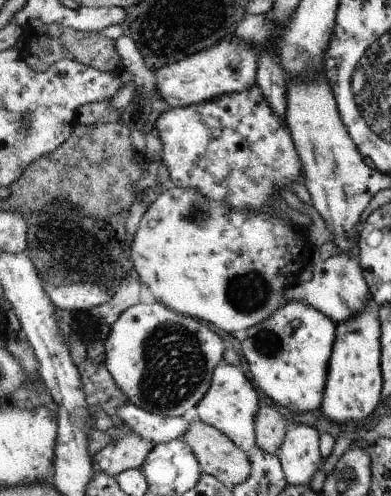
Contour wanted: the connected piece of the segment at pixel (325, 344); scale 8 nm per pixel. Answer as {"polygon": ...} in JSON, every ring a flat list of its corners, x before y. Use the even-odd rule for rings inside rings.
{"polygon":[[292,299,265,322,249,327,246,333,246,339,241,342,242,353,258,389,280,407,286,407,294,413,319,409,323,402,326,377,328,377,328,361,336,339,336,323,312,304]]}

